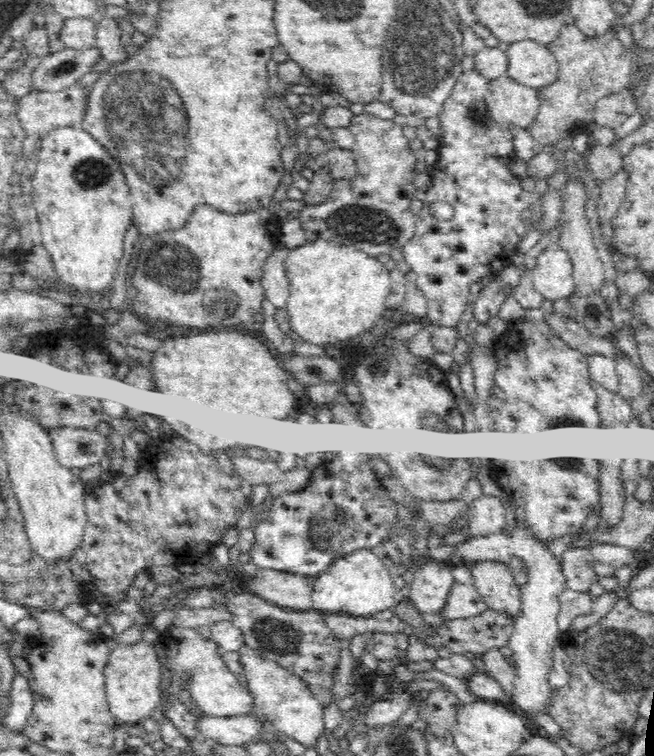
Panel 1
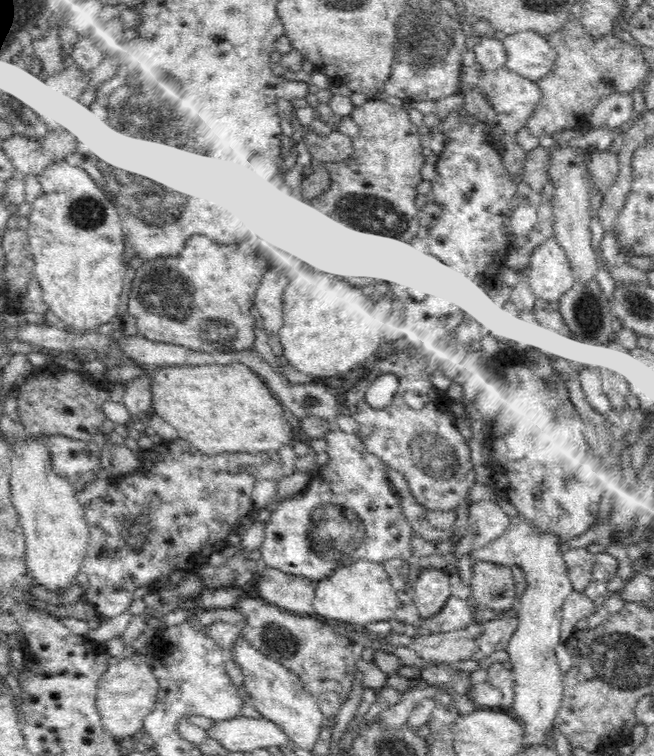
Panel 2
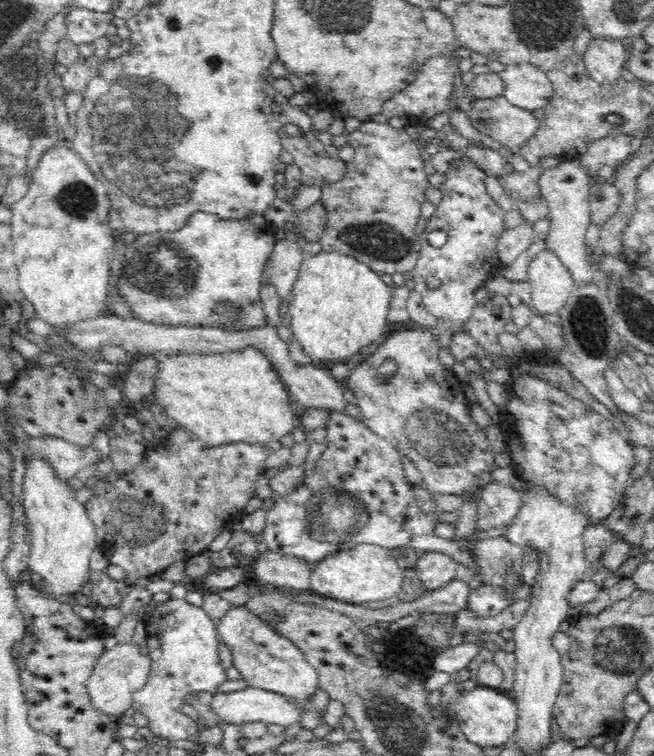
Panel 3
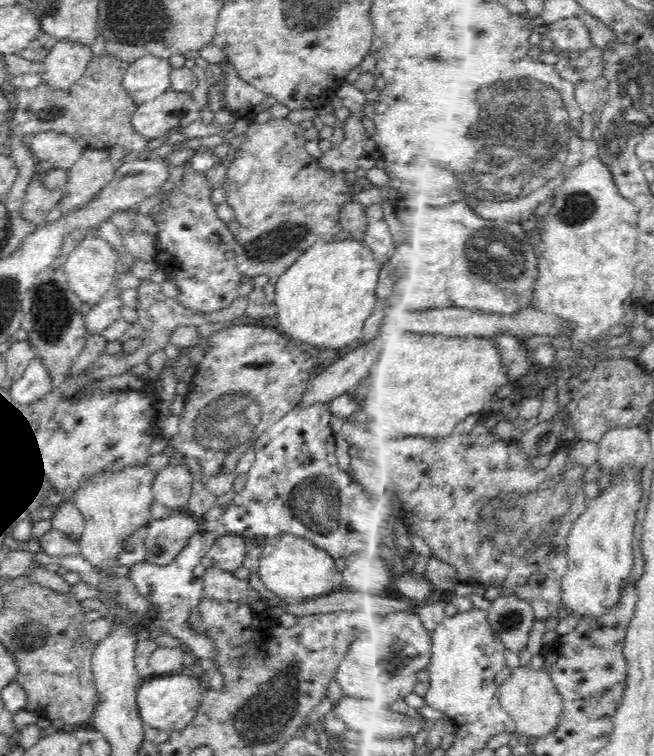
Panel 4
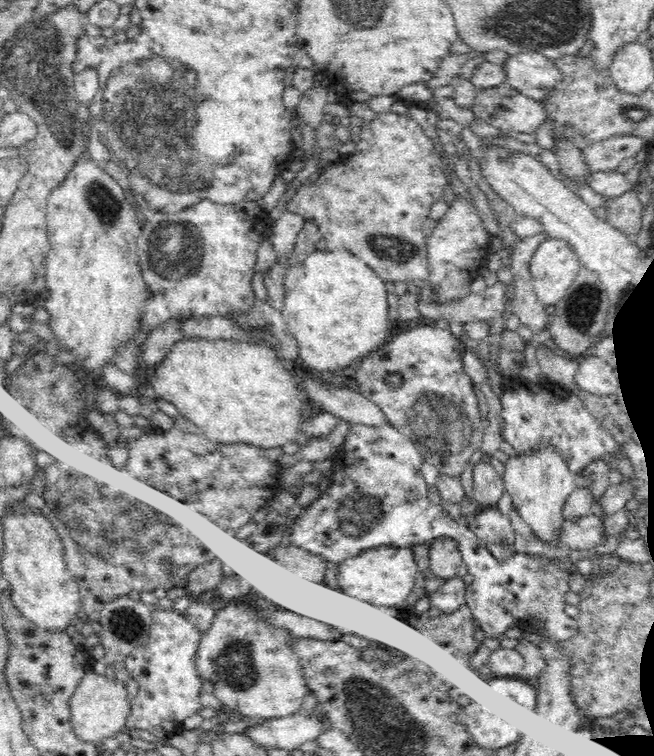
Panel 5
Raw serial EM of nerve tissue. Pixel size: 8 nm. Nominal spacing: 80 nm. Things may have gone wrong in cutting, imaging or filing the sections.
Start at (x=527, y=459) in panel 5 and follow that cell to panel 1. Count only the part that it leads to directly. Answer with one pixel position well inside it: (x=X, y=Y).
(x=532, y=645)

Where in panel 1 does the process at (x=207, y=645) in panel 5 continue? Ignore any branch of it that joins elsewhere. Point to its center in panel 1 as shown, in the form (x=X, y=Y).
(x=277, y=691)

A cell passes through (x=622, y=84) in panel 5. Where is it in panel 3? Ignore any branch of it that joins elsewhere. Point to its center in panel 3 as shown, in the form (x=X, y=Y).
(x=605, y=58)

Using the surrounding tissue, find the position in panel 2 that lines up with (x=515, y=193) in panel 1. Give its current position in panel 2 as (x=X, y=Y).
(x=514, y=189)

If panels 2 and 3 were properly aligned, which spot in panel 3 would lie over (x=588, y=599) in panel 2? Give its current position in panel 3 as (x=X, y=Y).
(x=596, y=585)

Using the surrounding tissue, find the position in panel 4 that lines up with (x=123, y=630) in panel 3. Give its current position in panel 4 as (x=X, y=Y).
(x=523, y=645)

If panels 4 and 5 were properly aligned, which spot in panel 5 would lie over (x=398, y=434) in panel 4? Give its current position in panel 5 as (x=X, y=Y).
(x=260, y=441)

